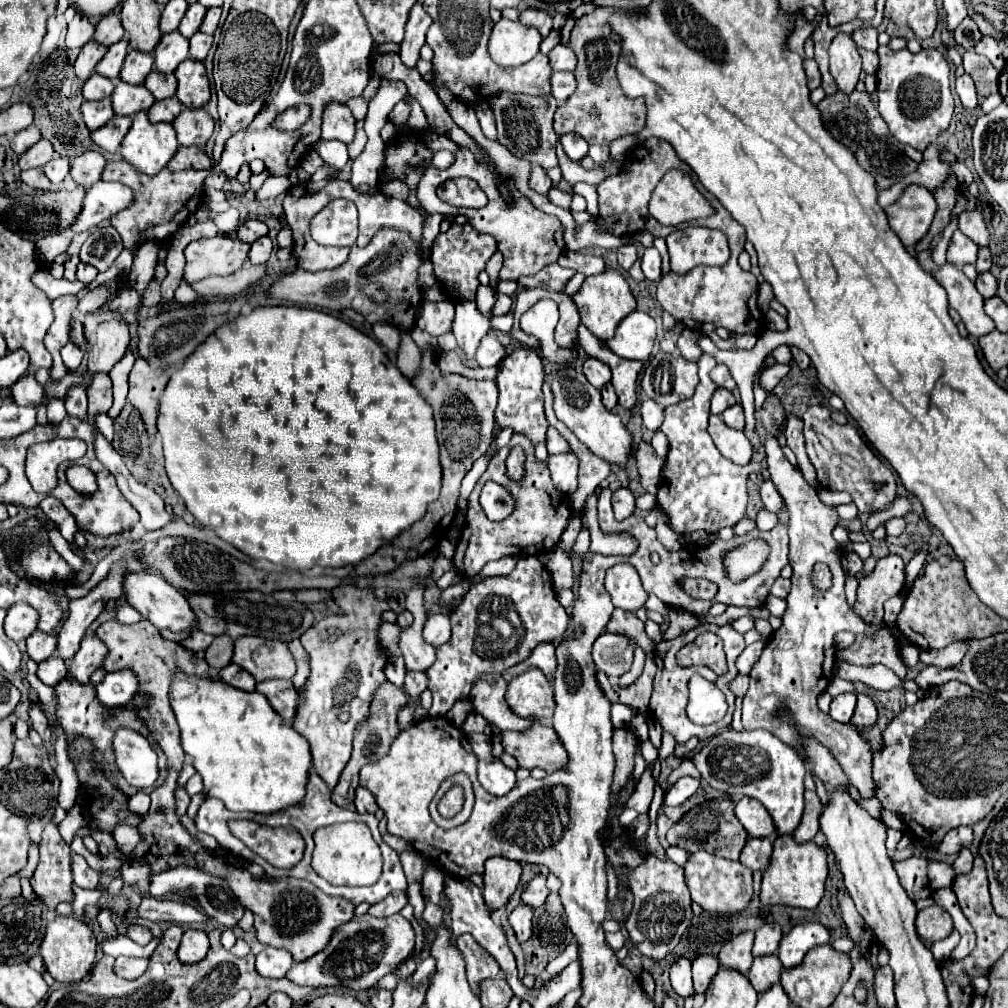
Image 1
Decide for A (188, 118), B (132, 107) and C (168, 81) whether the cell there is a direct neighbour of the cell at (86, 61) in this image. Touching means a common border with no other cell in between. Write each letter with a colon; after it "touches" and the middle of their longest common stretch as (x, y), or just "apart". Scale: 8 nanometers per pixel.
A: apart
B: apart
C: apart

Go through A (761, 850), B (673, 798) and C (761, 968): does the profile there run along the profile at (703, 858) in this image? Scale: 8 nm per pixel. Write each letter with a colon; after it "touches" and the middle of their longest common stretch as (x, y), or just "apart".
A: touches (746, 866)
B: apart
C: apart

